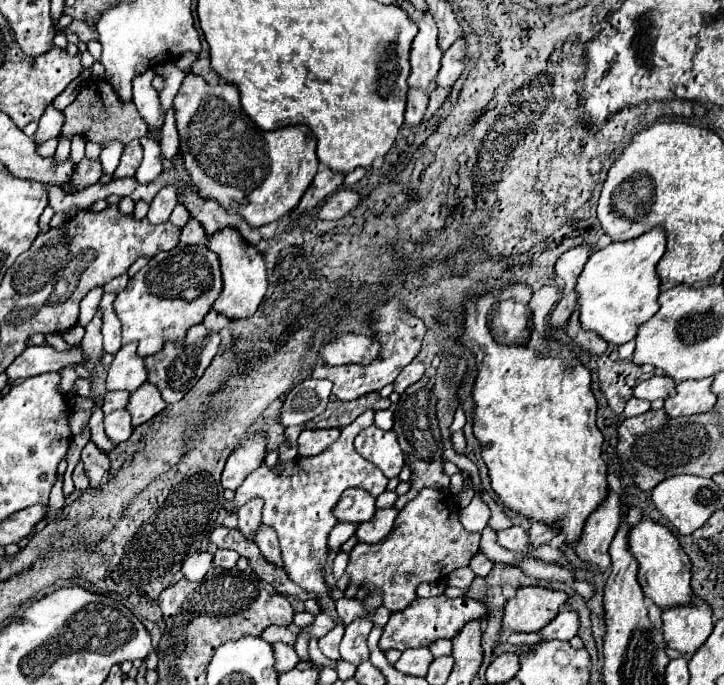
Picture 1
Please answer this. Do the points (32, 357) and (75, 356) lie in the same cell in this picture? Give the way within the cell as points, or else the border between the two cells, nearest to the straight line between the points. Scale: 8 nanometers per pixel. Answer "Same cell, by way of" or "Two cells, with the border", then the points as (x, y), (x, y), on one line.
Same cell, by way of (53, 358)

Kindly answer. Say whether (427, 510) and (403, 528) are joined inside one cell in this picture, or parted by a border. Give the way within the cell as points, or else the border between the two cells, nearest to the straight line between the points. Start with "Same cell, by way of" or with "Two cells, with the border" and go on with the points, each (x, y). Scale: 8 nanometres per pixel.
Same cell, by way of (414, 510), (412, 524)

